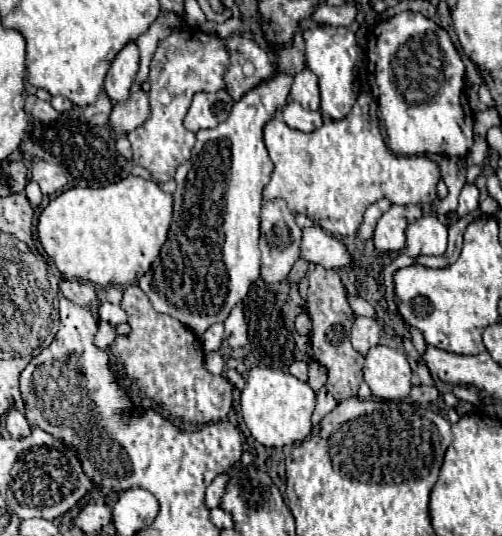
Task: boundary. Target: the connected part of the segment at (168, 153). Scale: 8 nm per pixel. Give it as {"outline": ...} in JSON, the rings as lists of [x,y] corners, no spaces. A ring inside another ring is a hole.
{"outline":[[[185,30],[185,32],[173,32],[167,38],[159,40],[157,52],[151,60],[151,72],[149,72],[149,78],[147,78],[147,82],[151,84],[151,90],[149,90],[151,116],[139,128],[135,128],[133,132],[127,134],[127,138],[133,146],[133,162],[147,168],[151,172],[153,180],[157,180],[157,182],[171,180],[177,166],[191,158],[191,148],[195,144],[195,134],[189,132],[183,126],[183,118],[187,114],[191,98],[197,92],[217,92],[225,86],[223,84],[223,74],[225,74],[227,66],[229,66],[229,54],[223,46],[223,40],[217,38],[217,36],[211,36],[211,34],[205,34],[205,32],[199,32],[199,30]]]}

